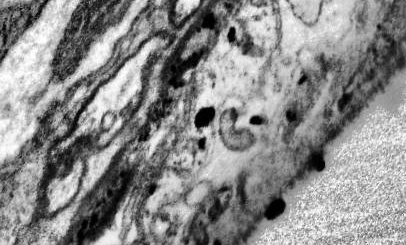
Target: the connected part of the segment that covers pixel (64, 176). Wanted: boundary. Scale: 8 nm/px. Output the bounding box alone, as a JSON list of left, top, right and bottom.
[40,154,84,218]

